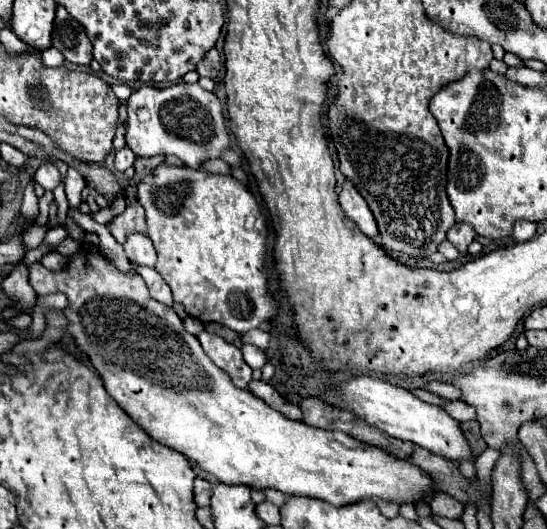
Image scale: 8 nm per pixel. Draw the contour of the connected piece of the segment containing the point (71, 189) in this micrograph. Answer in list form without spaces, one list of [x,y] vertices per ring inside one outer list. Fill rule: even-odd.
[[[68,168],[64,176],[64,188],[66,188],[66,198],[68,198],[70,208],[78,208],[82,203],[84,186],[86,186],[86,180],[74,168]]]

